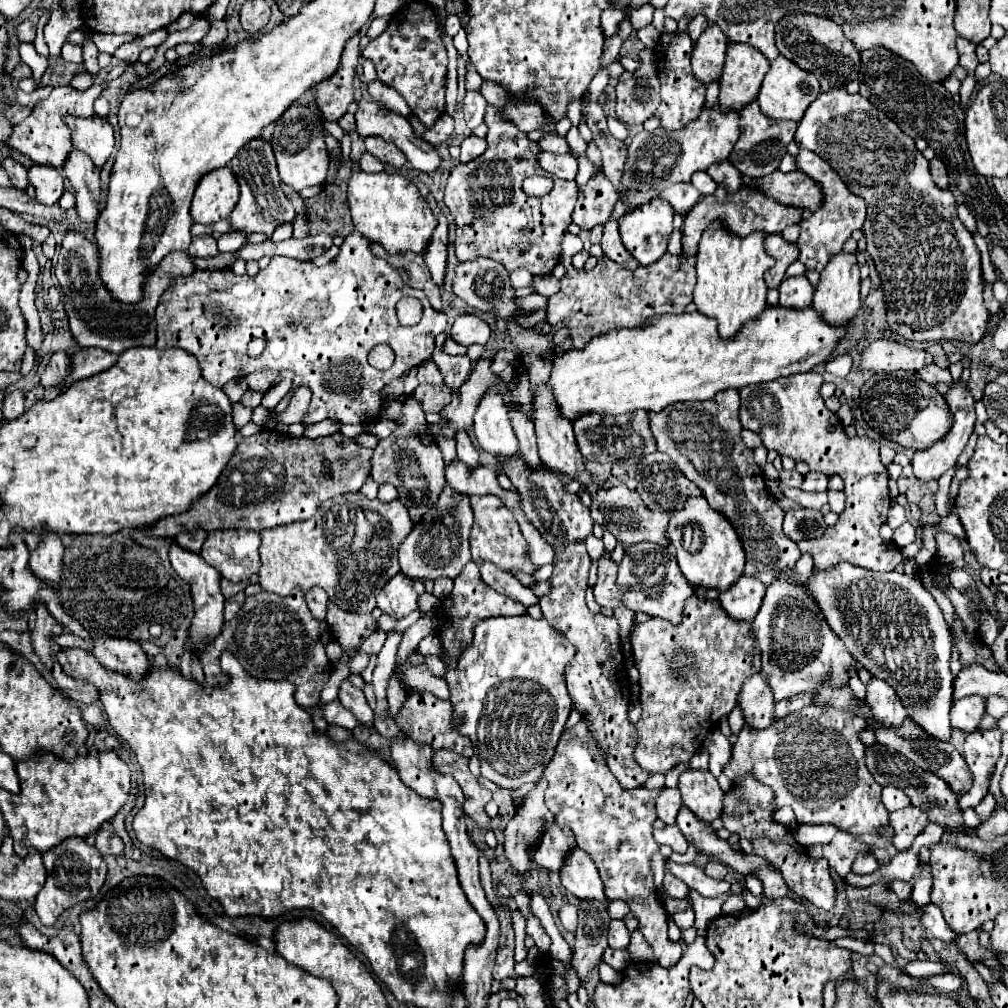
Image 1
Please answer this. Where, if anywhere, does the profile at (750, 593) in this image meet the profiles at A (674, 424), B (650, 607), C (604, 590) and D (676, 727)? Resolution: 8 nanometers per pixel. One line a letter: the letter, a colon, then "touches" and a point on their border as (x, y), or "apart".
A: touches (755, 579)
B: apart
C: apart
D: touches (728, 616)

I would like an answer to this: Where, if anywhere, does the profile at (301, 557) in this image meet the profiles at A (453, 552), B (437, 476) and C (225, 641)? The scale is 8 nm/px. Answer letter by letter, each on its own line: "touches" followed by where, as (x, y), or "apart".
A: touches (399, 548)
B: touches (406, 510)
C: touches (282, 595)

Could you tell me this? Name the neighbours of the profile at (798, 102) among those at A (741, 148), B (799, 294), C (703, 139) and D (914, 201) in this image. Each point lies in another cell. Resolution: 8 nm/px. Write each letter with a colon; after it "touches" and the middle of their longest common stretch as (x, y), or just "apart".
A: touches (770, 119)
B: apart
C: apart
D: touches (808, 107)

